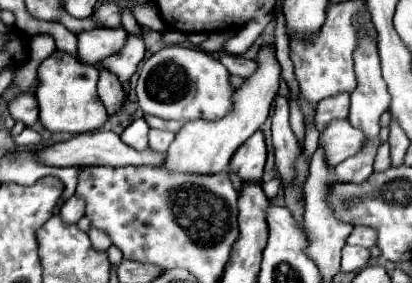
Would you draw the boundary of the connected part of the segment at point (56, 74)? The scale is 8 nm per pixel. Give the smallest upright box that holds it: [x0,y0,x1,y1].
[36,51,108,133]

